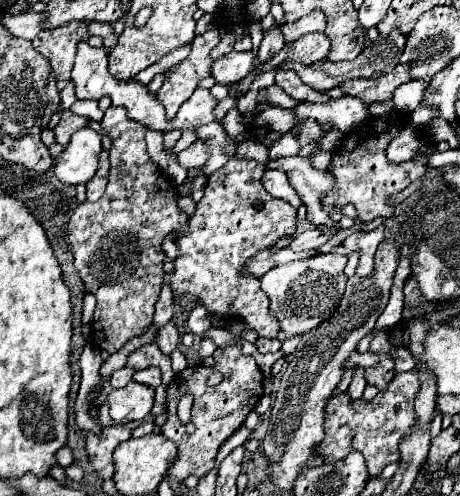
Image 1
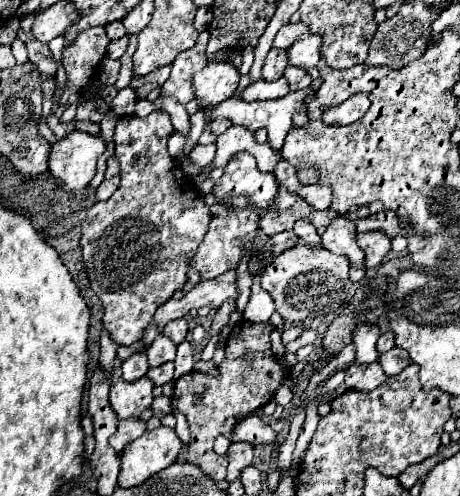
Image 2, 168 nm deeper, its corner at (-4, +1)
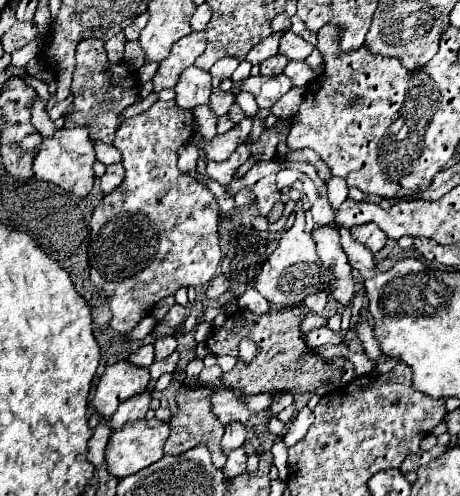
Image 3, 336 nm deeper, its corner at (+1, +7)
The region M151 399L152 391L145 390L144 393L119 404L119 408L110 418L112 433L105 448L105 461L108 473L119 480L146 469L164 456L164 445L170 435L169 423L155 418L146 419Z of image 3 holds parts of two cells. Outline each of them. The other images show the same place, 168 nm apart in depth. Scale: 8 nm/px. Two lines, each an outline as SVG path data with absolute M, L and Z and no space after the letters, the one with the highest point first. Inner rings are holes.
M145 390L144 393L133 396L130 400L123 401L119 408L110 418L112 430L119 430L123 425L132 421L146 419L146 413L150 410L152 391Z
M155 418L132 421L123 425L122 429L112 430L104 452L108 473L121 480L159 461L164 456L164 445L169 435L169 423Z

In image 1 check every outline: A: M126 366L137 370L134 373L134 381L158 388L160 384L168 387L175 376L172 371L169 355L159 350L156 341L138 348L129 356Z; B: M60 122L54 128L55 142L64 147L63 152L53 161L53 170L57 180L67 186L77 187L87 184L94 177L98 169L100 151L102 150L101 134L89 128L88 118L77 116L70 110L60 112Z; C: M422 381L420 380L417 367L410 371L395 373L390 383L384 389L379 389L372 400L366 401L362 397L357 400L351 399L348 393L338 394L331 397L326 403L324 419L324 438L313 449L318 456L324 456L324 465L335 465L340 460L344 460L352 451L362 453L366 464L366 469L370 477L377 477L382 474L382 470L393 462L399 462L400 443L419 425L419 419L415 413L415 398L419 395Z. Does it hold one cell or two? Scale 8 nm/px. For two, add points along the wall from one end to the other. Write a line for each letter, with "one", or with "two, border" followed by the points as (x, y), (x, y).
A: two, border (137, 371), (144, 367), (156, 366), (162, 374), (161, 383)
B: two, border (86, 126), (81, 127), (69, 139), (65, 147)
C: one

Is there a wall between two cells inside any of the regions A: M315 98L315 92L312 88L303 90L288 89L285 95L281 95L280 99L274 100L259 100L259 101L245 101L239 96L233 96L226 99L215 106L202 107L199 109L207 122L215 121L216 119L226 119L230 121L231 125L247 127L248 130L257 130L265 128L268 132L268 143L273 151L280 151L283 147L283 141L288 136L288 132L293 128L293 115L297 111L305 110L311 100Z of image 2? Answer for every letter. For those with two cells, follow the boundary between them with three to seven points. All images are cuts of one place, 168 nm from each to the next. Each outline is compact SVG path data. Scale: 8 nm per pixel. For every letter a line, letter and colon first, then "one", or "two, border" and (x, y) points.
A: one

